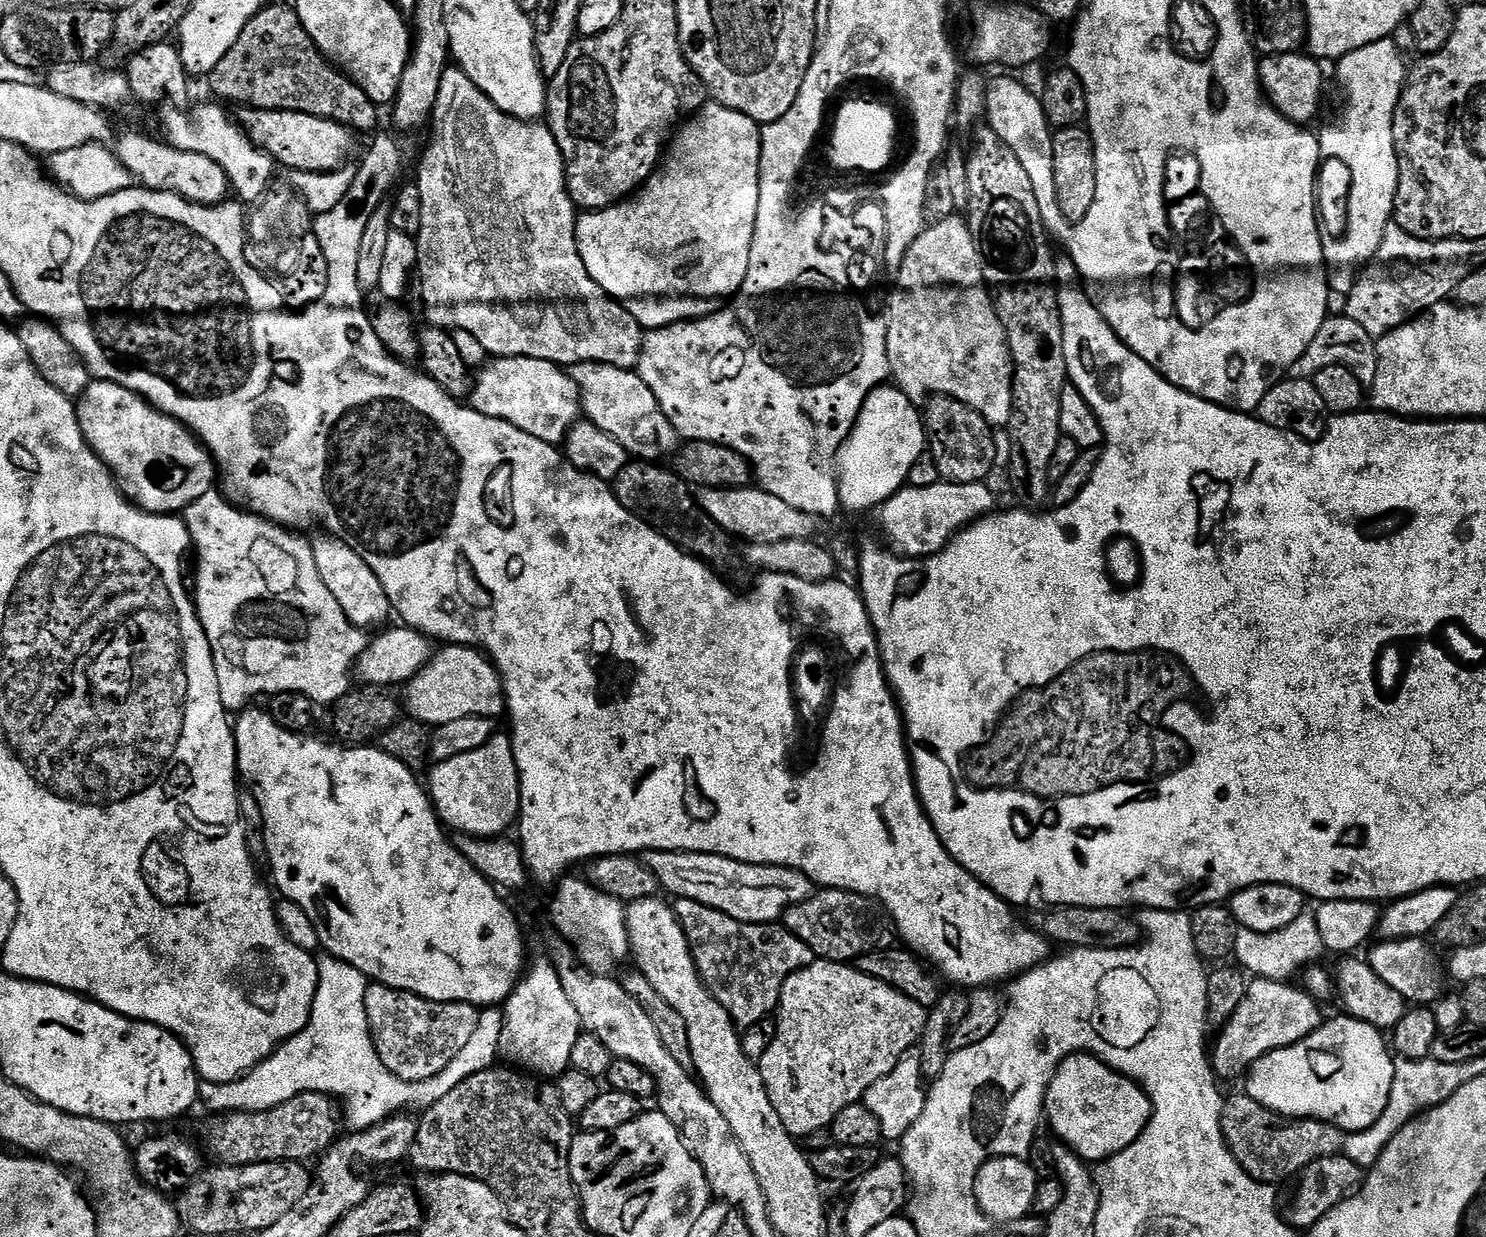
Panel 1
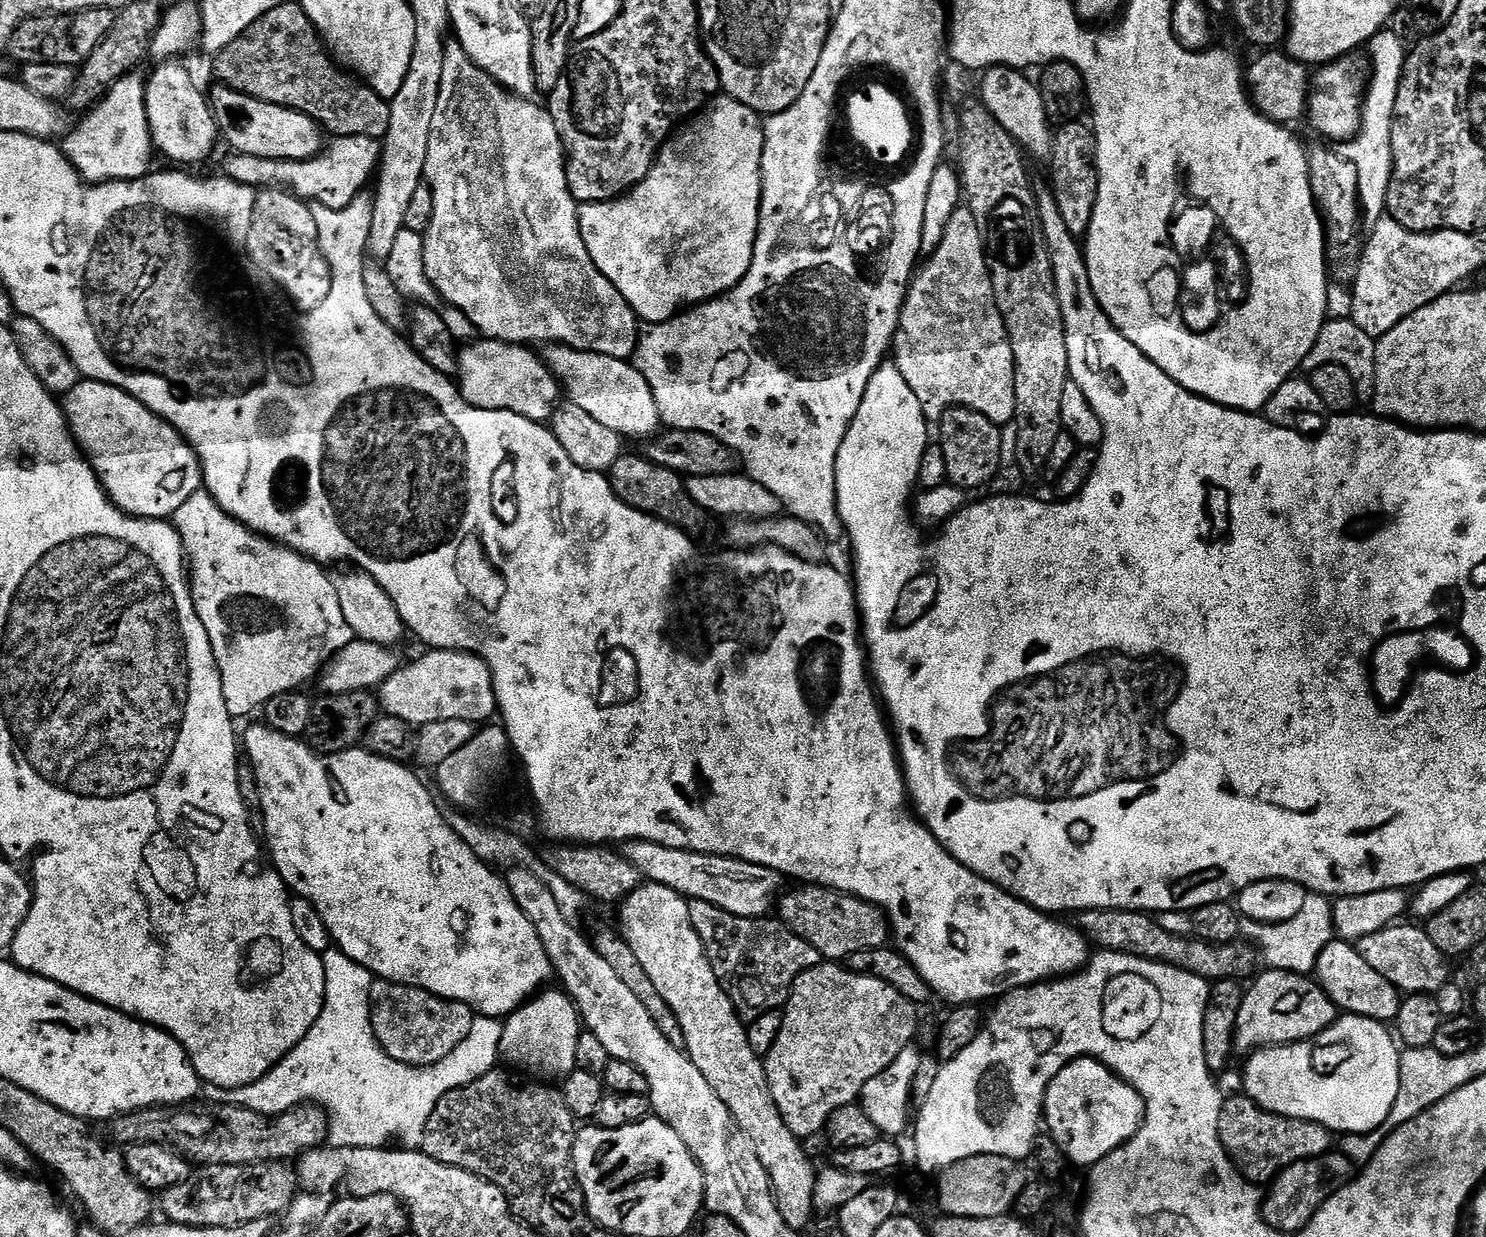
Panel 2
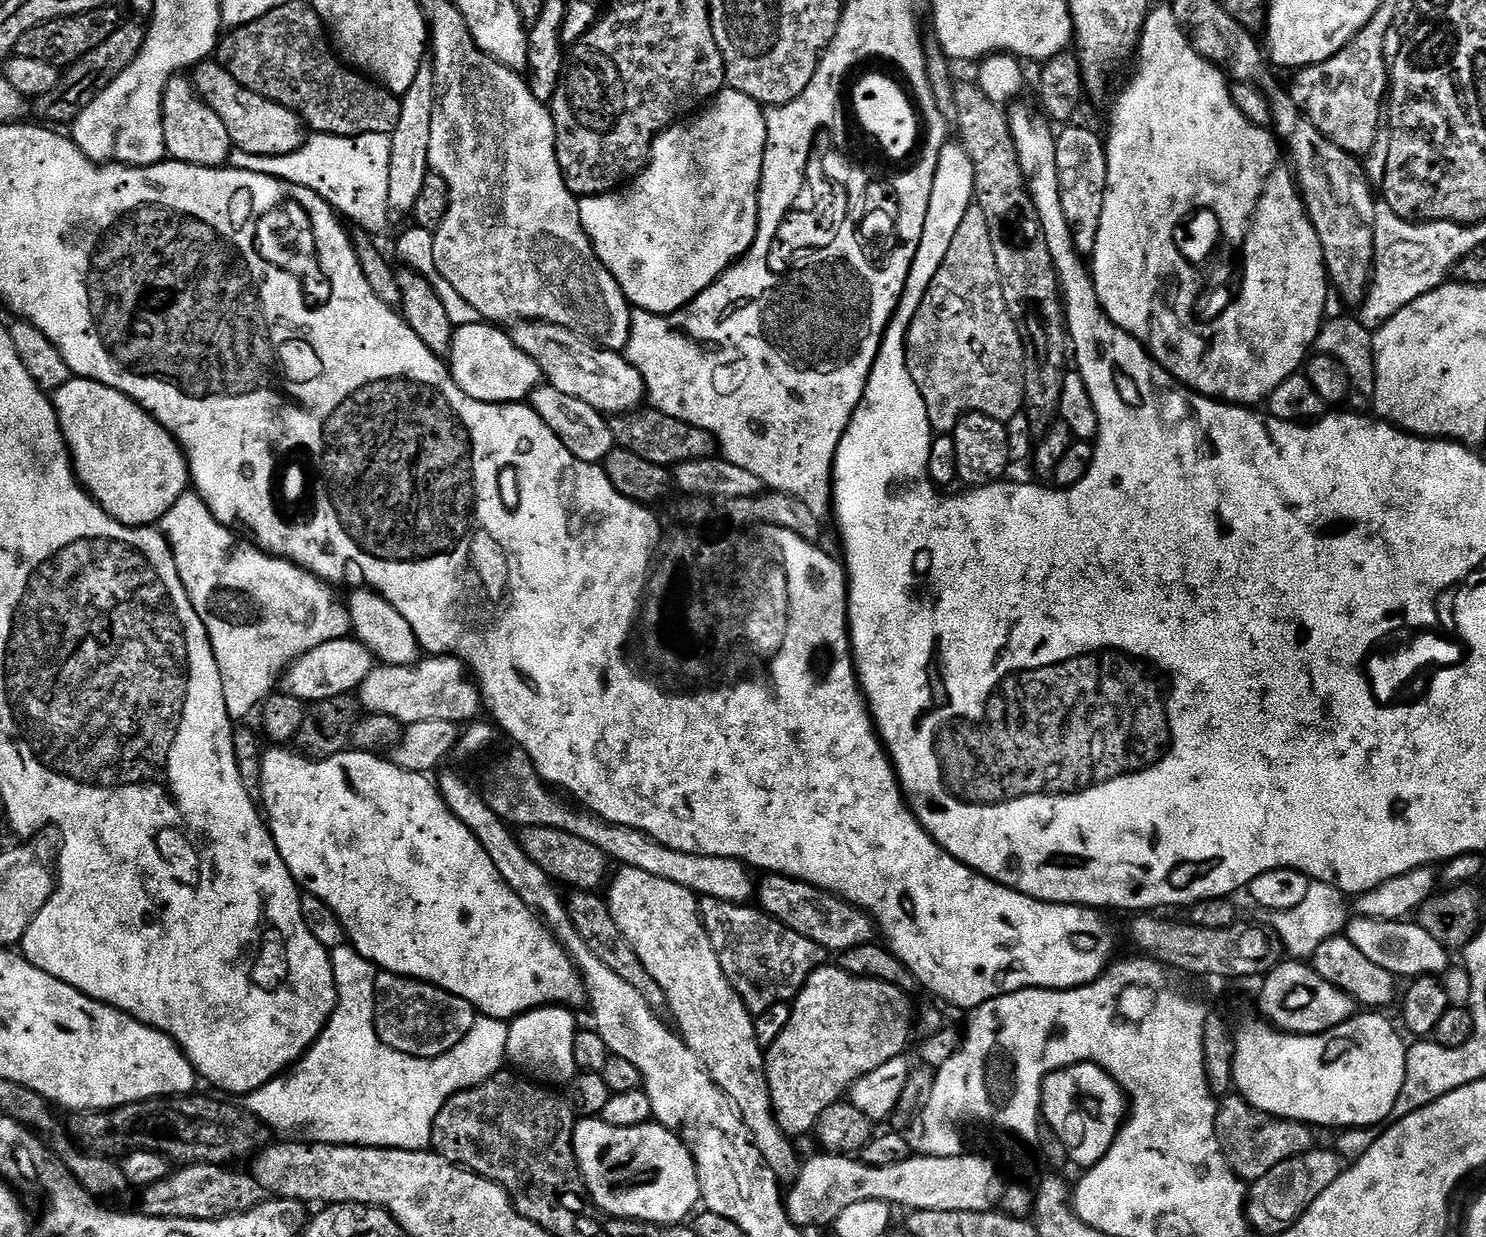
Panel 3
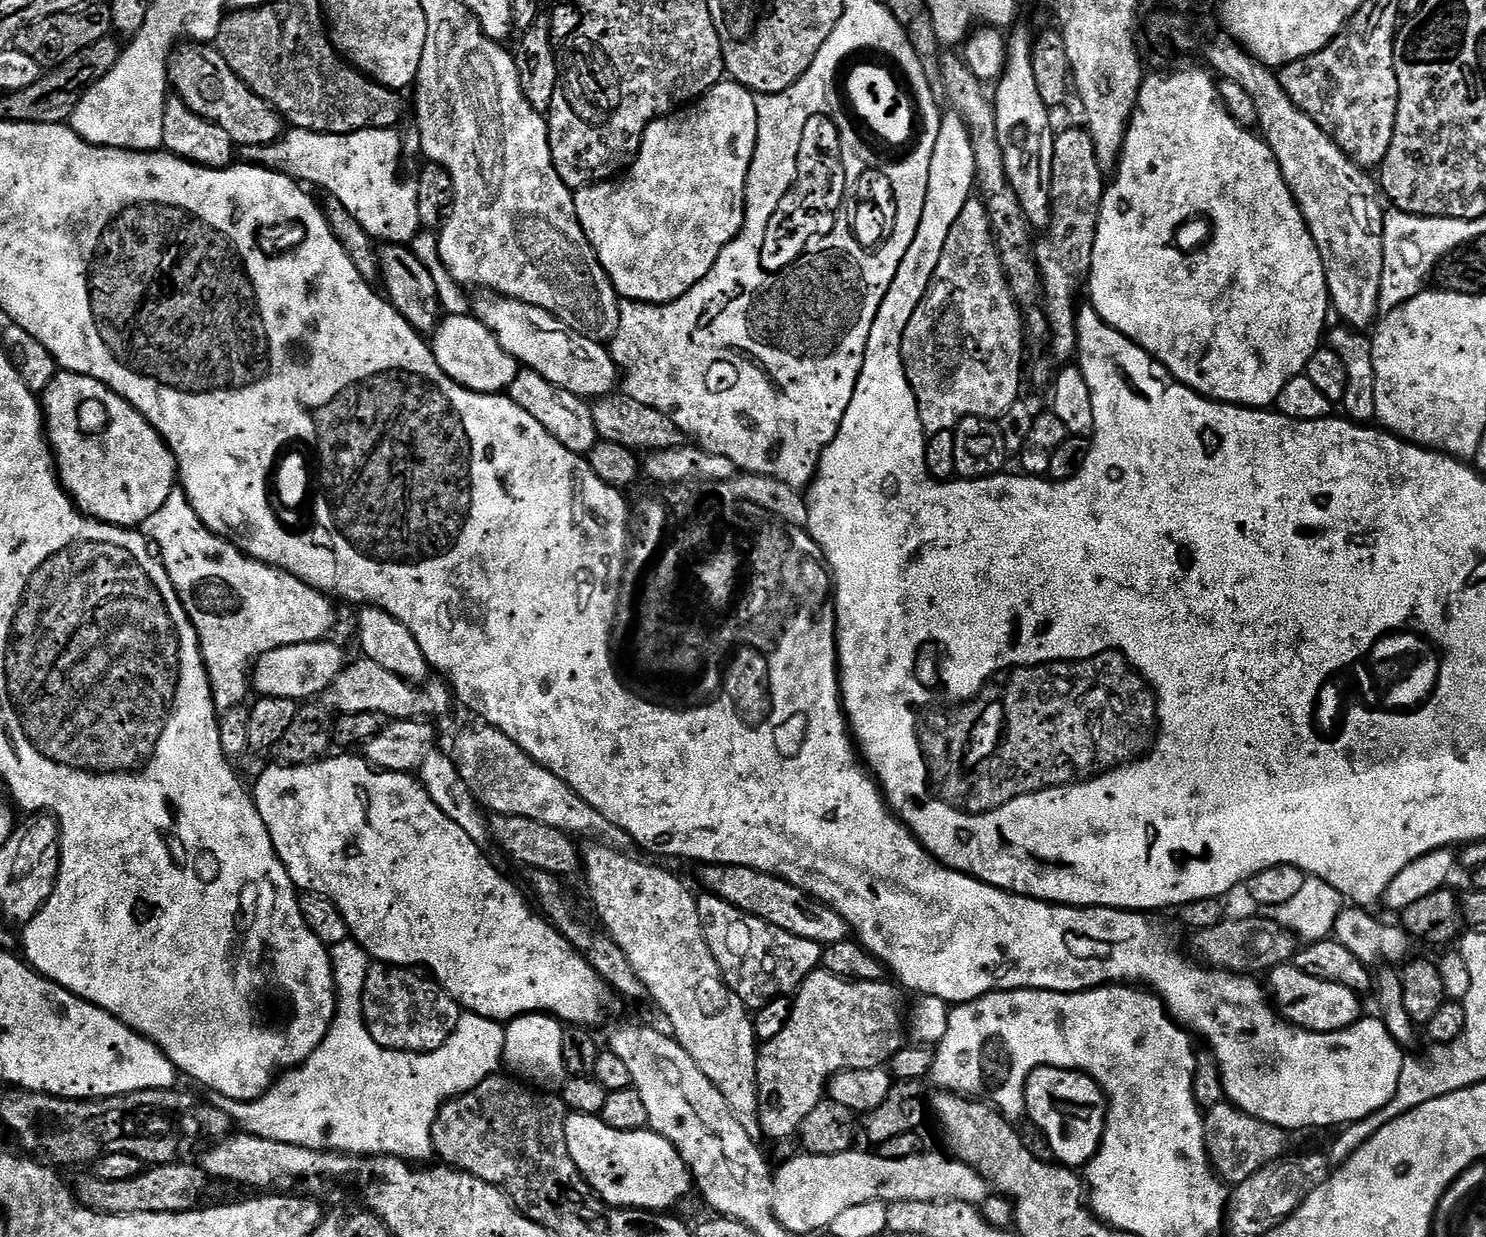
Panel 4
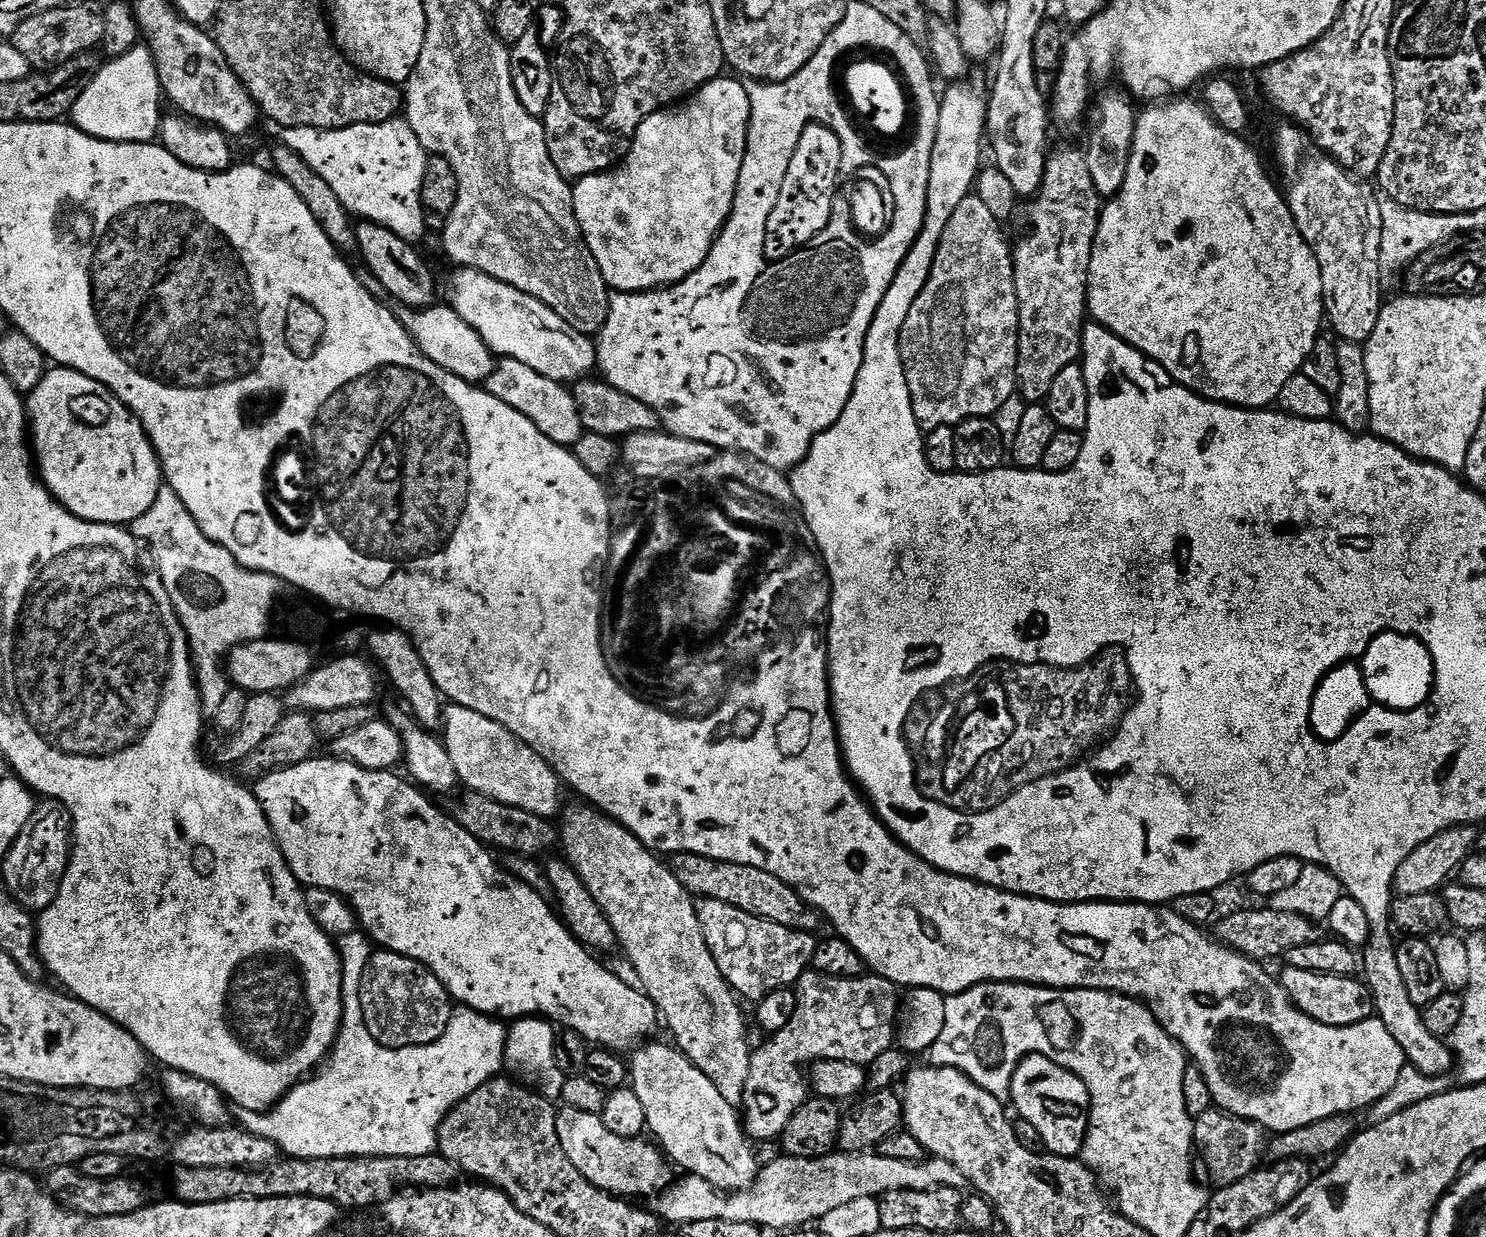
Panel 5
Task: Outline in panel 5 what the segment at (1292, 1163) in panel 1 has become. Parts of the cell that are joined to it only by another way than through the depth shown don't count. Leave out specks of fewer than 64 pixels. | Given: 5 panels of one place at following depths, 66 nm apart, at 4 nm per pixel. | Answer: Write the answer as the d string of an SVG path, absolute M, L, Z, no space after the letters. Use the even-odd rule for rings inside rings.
M1215 1106L1206 1114L1195 1117L1194 1123L1194 1176L1197 1181L1207 1182L1213 1189L1225 1188L1234 1186L1234 1182L1239 1182L1241 1178L1246 1178L1246 1174L1261 1167L1263 1160L1260 1159L1266 1156L1266 1130L1260 1124L1232 1116Z

